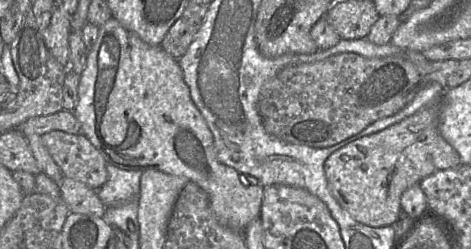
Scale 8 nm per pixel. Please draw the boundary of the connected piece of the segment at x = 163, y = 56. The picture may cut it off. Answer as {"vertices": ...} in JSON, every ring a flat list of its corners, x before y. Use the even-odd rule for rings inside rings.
{"vertices":[[113,17,99,27,97,41,87,54,85,69,79,75,78,101,73,114,81,124,83,135,108,164,123,170,156,169,186,177,207,192,219,221,233,230,244,232,252,220,260,216,264,188,217,160,213,135,191,99,178,60,160,45,145,43]]}

